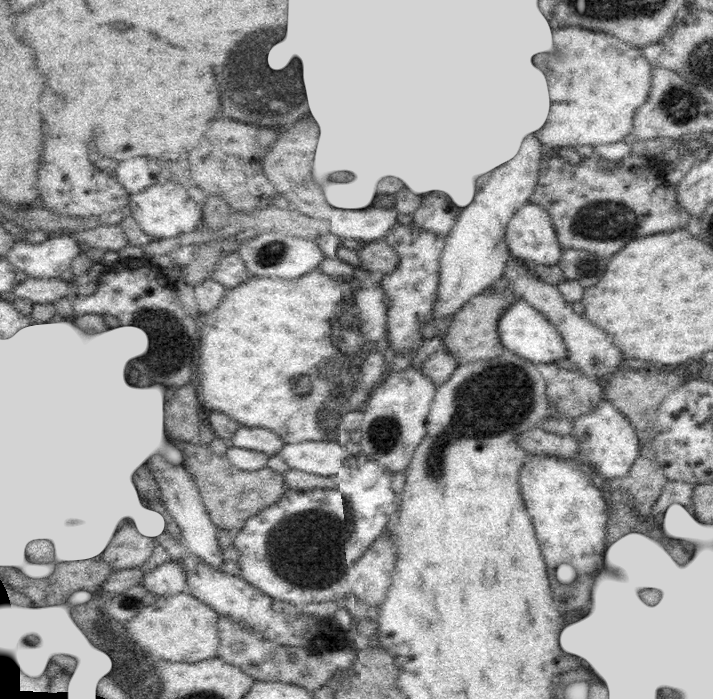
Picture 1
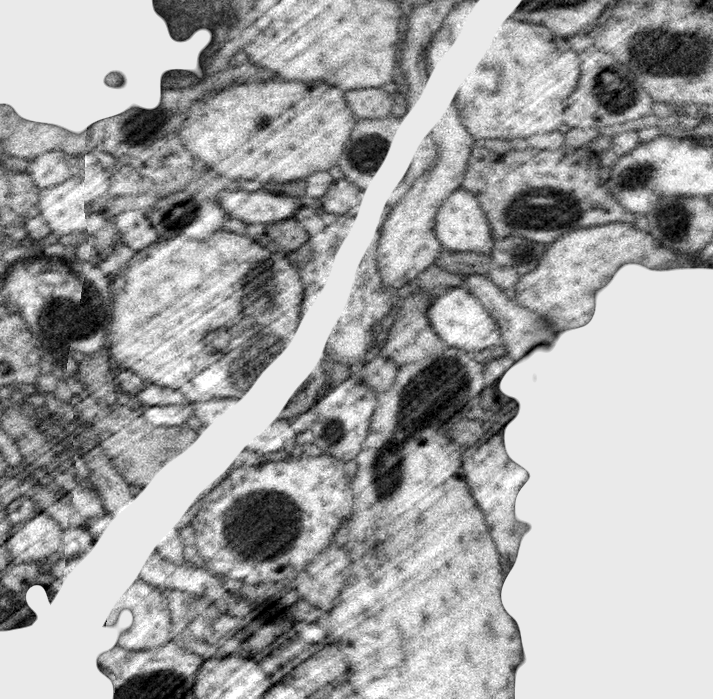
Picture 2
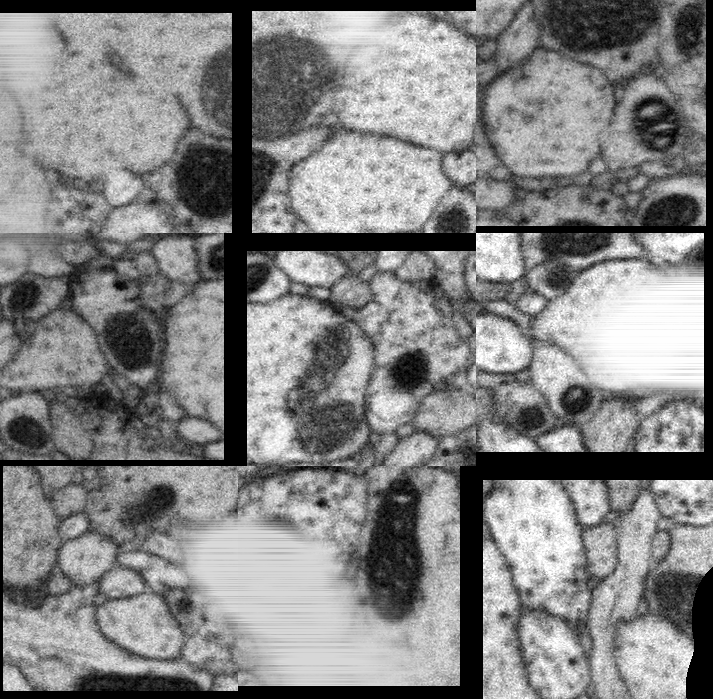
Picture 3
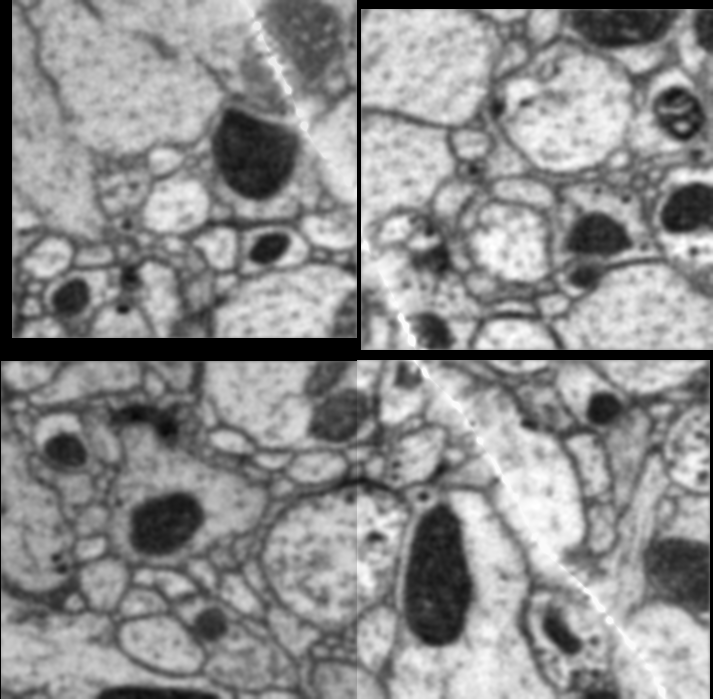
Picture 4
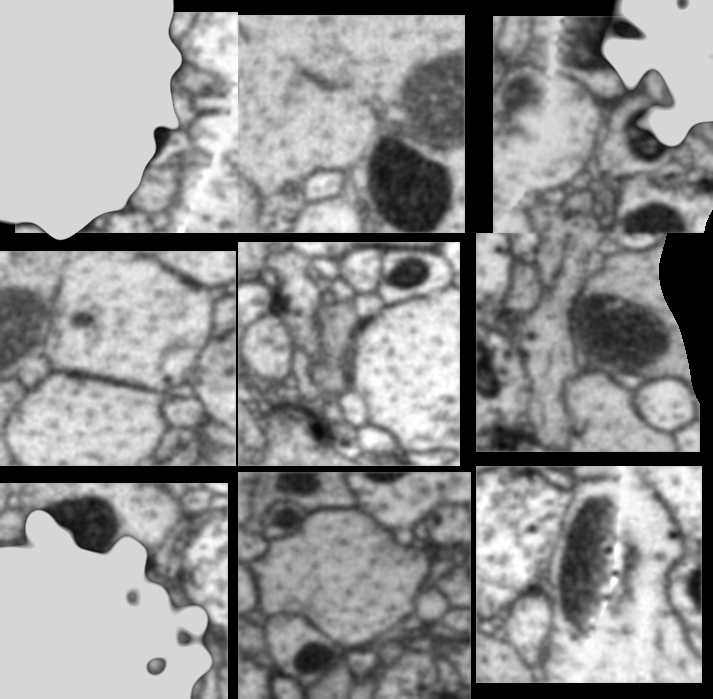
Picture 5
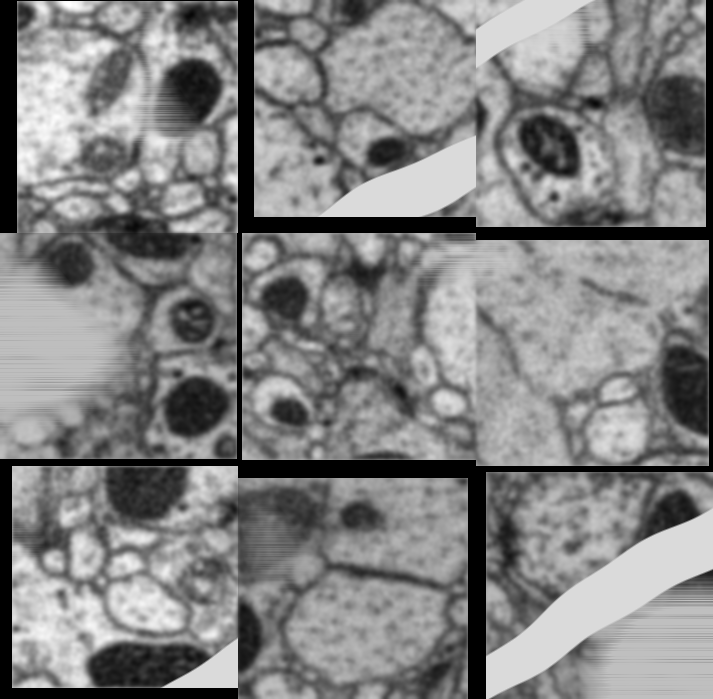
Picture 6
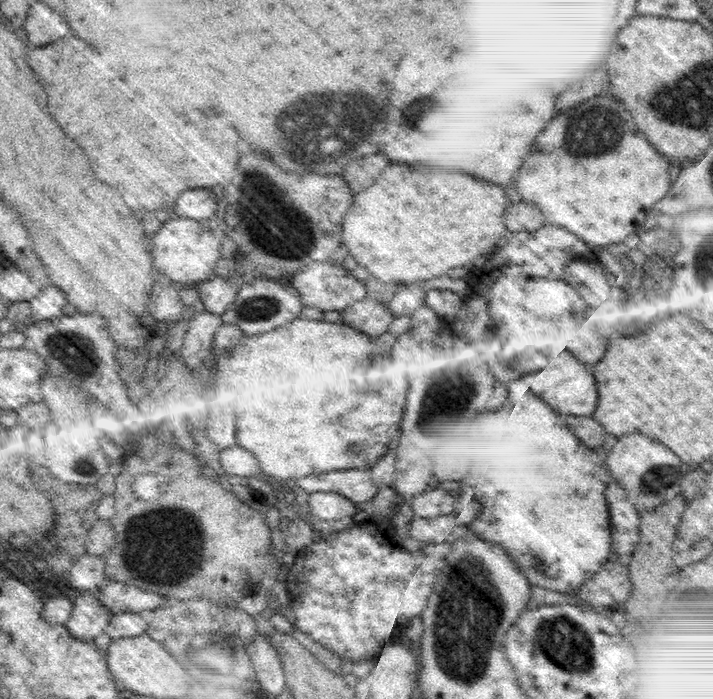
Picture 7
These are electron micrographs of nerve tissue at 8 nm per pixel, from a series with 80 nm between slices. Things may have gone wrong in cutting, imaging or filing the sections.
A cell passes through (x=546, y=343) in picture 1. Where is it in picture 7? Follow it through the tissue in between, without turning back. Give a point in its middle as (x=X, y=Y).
(x=560, y=379)

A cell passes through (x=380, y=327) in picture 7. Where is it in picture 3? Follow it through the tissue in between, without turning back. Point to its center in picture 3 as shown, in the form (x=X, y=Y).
(x=349, y=292)

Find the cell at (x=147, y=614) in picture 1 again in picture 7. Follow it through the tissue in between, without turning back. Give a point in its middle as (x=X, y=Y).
(x=141, y=667)

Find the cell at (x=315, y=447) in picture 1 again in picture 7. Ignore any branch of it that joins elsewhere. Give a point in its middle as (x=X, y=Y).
(x=330, y=507)

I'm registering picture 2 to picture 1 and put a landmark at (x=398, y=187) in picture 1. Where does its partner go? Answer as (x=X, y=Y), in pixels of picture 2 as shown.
(x=310, y=168)

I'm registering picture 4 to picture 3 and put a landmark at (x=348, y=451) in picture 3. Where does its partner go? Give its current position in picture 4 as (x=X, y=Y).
(x=362, y=436)

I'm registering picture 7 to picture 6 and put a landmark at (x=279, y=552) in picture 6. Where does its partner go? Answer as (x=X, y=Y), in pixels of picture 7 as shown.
(x=341, y=147)

